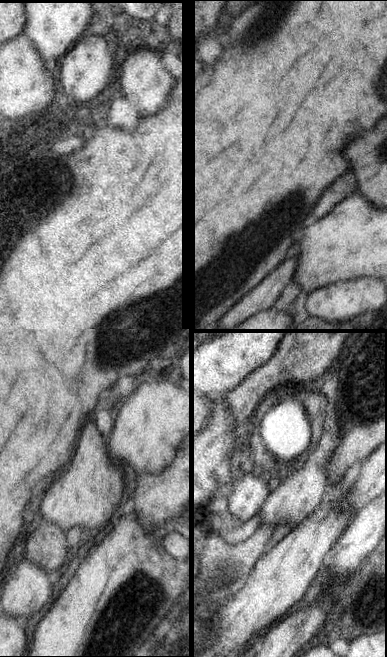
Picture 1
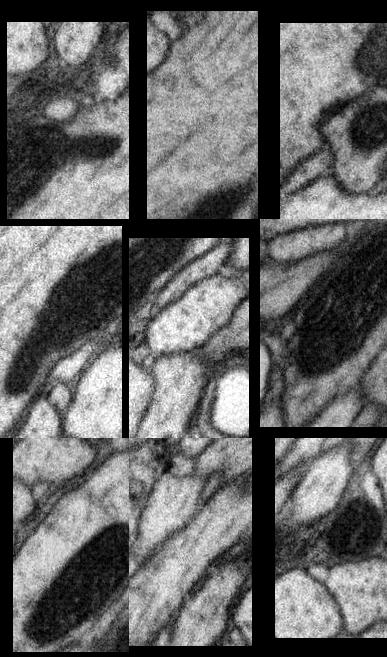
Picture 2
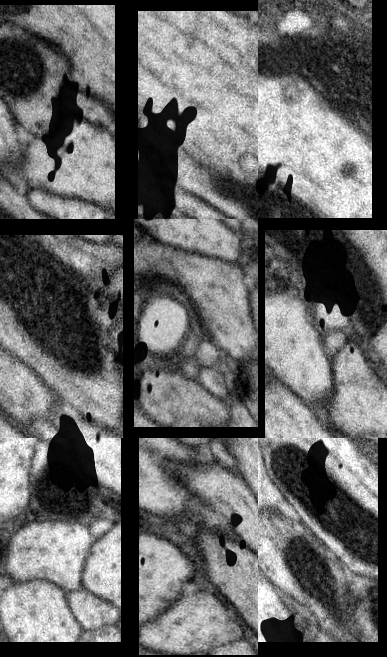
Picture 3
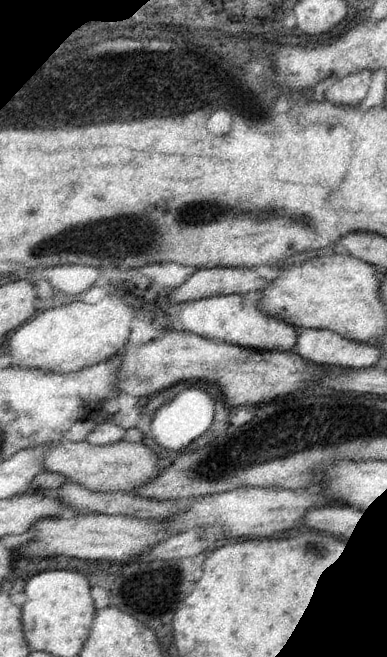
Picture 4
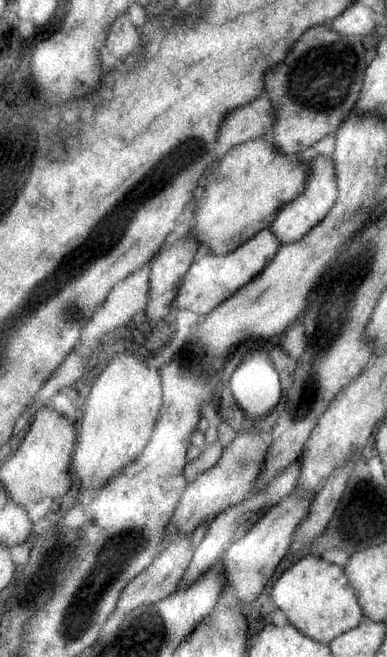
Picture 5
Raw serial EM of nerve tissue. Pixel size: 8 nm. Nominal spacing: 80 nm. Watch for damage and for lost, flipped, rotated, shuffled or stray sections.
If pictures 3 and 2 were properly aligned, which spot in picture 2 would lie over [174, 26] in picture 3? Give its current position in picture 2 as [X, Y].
[217, 73]

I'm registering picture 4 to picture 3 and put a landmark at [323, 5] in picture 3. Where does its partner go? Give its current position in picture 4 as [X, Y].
[243, 32]

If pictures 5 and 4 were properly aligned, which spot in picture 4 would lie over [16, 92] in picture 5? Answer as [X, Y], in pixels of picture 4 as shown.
[237, 52]

